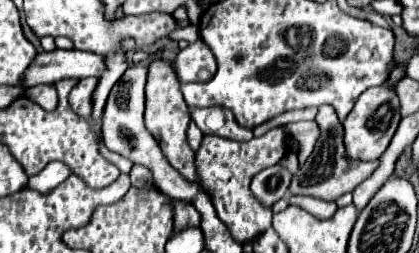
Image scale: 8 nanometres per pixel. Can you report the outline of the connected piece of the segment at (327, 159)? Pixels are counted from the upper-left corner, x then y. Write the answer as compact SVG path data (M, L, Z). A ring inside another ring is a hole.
M322 105L316 115L316 123L320 125L322 133L320 139L308 157L308 161L298 169L298 173L292 177L292 183L288 187L288 195L310 195L324 201L336 201L340 195L352 191L358 183L362 183L366 177L372 175L378 161L362 163L362 161L350 161L346 157L344 141L342 141L342 125L338 121L338 115L334 113L332 105Z

